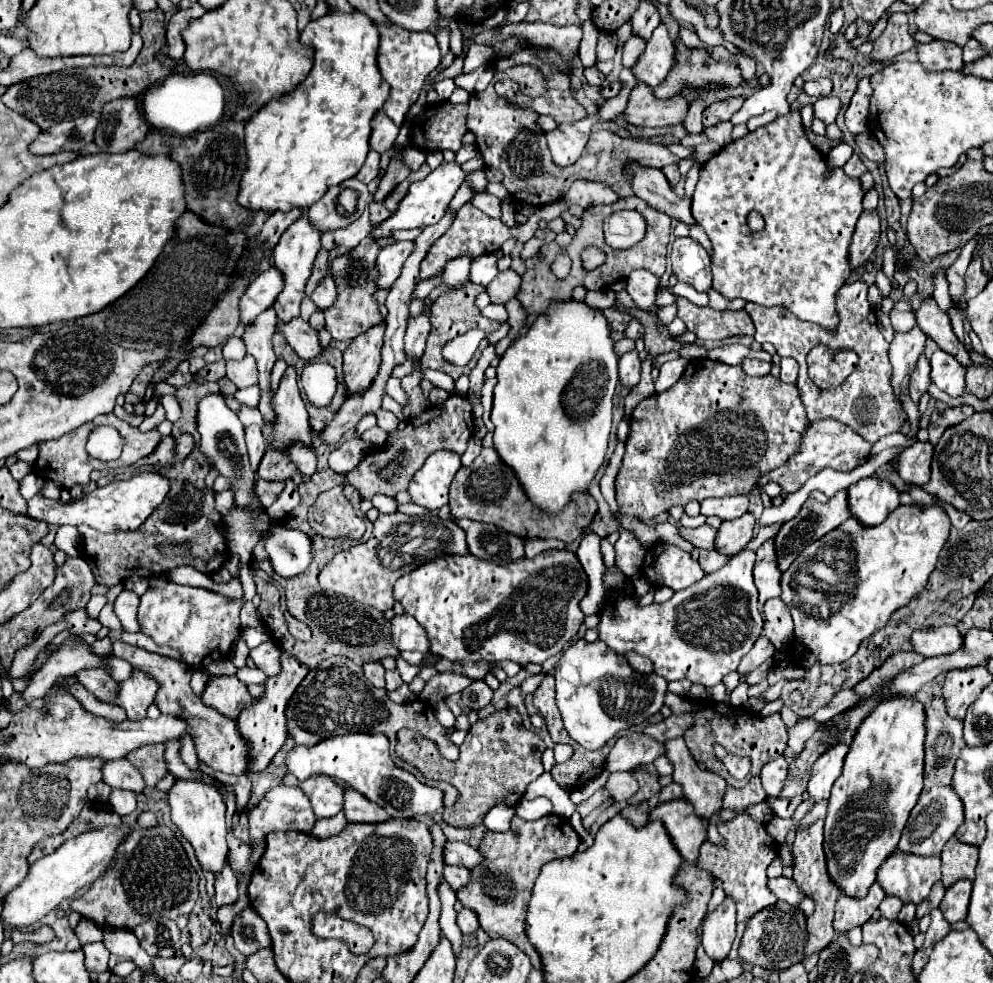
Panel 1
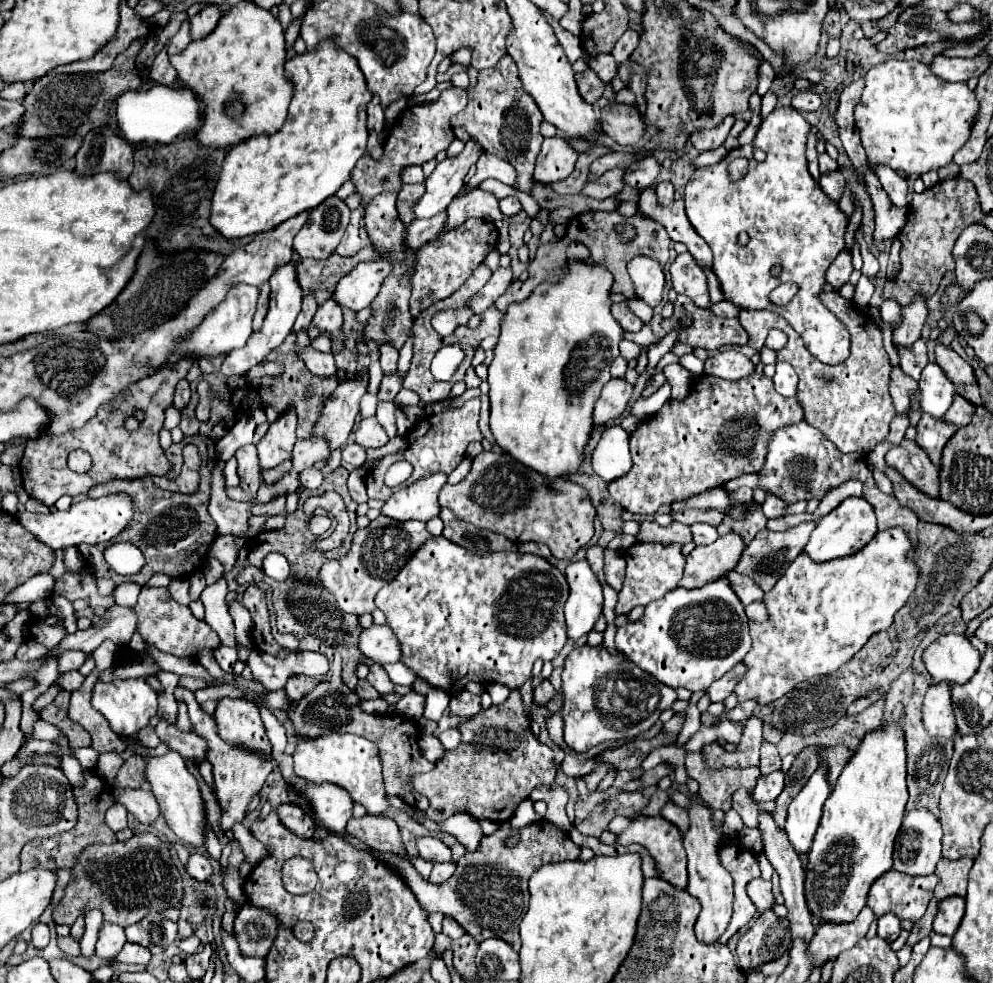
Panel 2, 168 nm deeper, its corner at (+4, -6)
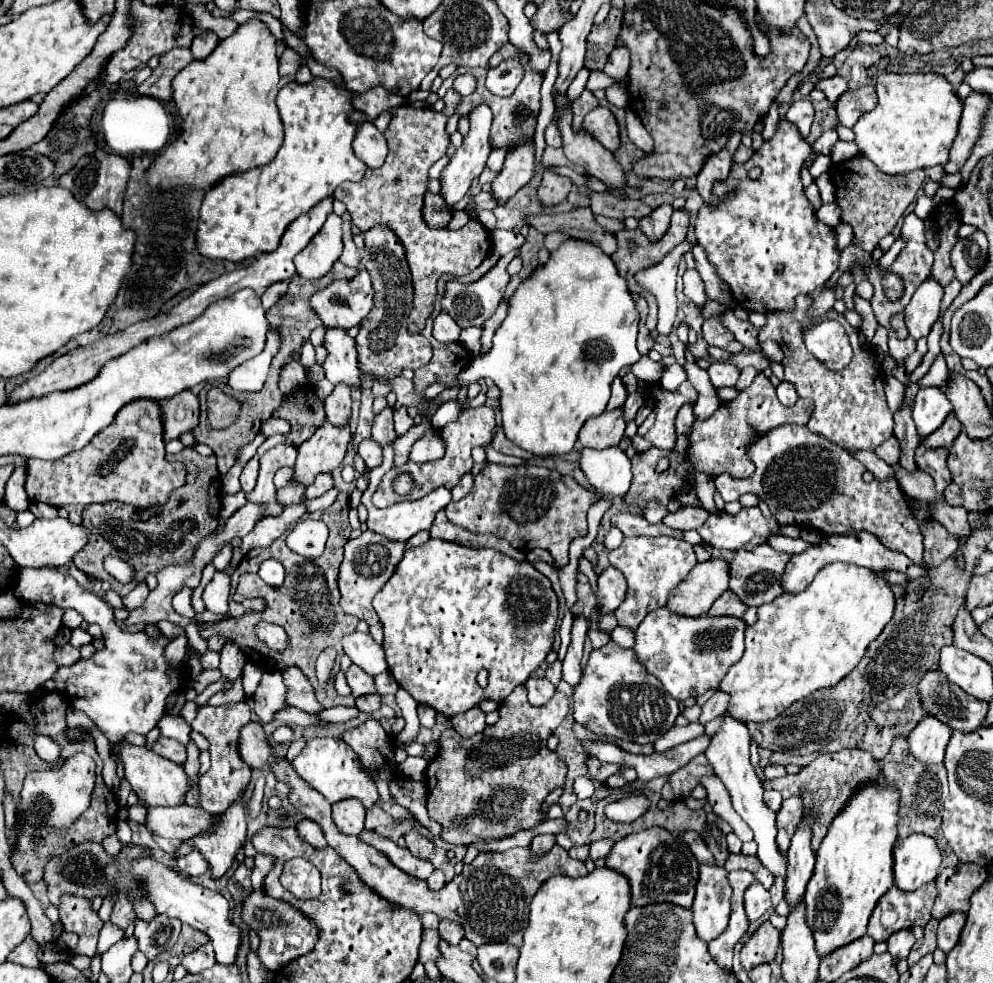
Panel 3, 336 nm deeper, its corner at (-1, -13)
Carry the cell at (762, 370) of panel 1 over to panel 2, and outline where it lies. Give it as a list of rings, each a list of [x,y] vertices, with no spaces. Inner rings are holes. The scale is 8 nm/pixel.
[[[725,350],[705,360],[705,374],[725,378],[725,380],[739,380],[749,376],[755,370],[751,360],[737,350]]]

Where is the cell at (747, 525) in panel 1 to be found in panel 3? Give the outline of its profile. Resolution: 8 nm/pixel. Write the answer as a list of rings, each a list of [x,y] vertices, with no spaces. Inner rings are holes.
[[[710,559],[694,565],[688,577],[668,599],[668,609],[678,615],[704,615],[706,609],[728,589],[730,565],[724,559]]]

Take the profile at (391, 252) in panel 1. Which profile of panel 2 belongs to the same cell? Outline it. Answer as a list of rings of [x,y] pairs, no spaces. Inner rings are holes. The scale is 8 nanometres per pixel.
[[[385,260],[361,262],[359,266],[355,266],[349,274],[345,274],[337,282],[331,298],[339,306],[349,308],[353,312],[363,310],[377,296],[377,290],[381,286],[385,274],[389,274],[389,264]]]

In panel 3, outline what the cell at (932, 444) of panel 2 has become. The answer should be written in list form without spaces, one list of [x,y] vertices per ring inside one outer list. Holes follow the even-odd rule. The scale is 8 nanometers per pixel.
[[[920,443],[920,449],[916,451],[916,465],[930,473],[934,483],[936,483],[936,491],[944,493],[944,489],[950,485],[950,471],[946,467],[946,457],[948,457],[948,449],[926,449],[926,445]]]

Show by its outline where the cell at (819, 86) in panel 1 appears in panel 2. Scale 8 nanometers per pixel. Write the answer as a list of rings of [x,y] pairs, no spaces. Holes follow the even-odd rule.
[[[811,90],[797,92],[793,96],[793,100],[791,100],[791,106],[795,110],[799,110],[799,112],[813,112],[813,110],[817,110],[821,106],[821,98],[815,92],[811,92]]]

